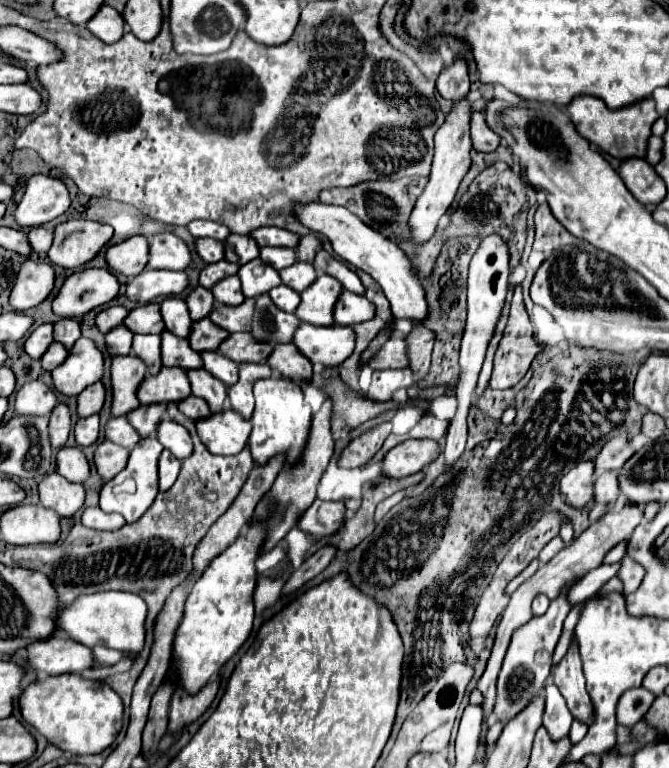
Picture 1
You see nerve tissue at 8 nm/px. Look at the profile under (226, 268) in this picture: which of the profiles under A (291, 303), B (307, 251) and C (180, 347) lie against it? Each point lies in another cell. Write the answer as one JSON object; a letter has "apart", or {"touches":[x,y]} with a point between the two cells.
{"A":"apart","B":"apart","C":"apart"}

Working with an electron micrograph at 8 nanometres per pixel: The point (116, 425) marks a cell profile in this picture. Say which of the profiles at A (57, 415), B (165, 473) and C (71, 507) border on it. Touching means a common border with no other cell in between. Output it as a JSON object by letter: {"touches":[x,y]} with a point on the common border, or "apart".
{"A":"apart","B":"apart","C":"apart"}

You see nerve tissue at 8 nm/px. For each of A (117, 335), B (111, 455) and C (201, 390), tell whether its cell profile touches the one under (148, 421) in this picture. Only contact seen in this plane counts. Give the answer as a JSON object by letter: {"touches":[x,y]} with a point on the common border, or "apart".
{"A":"apart","B":"apart","C":"apart"}

